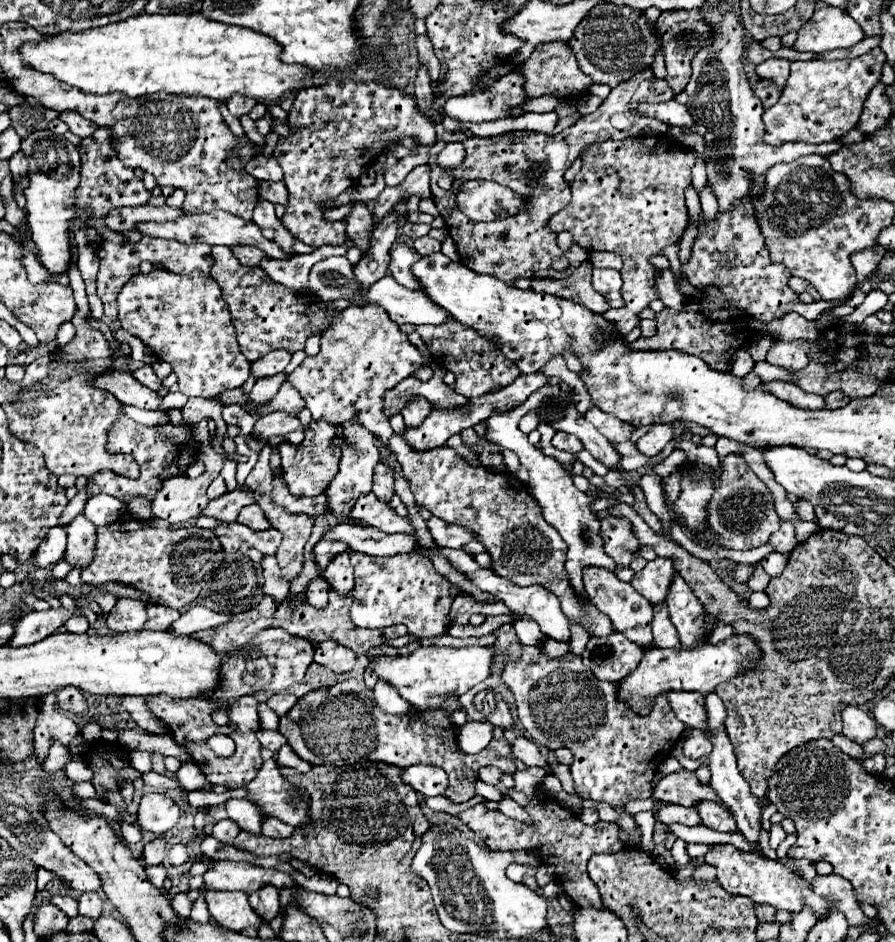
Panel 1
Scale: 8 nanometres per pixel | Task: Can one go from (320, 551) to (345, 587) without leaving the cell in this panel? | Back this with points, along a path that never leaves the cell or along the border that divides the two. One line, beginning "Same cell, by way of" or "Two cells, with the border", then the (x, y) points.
Two cells, with the border (323, 570), (325, 569), (325, 567), (328, 567), (329, 561), (333, 557), (335, 557), (335, 555), (344, 554), (344, 552), (349, 551)

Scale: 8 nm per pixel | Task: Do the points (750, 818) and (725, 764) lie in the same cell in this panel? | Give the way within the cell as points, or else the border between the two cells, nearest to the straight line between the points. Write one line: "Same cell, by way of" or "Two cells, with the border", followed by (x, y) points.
Same cell, by way of (744, 790)

